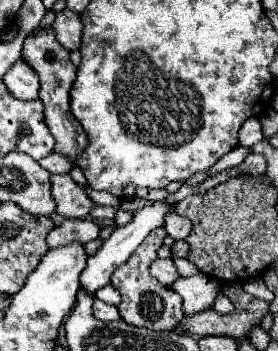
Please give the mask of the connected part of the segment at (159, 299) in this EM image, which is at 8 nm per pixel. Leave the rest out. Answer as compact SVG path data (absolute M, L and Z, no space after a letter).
M155 228L131 254L131 258L125 264L121 264L111 276L111 284L121 292L121 304L119 304L121 318L131 326L151 328L151 330L173 330L183 320L181 296L177 296L171 288L163 288L161 284L157 284L157 280L149 276L149 262L153 262L153 256L157 256L157 250L165 236L167 236L165 228Z

